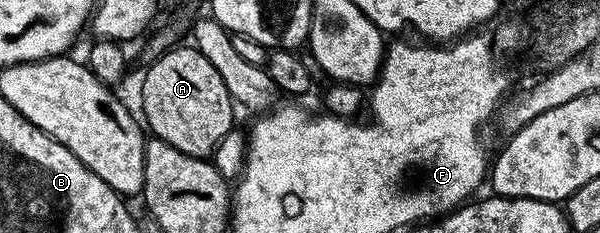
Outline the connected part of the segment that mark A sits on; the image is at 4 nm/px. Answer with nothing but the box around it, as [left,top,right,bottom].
[143,46,236,158]

